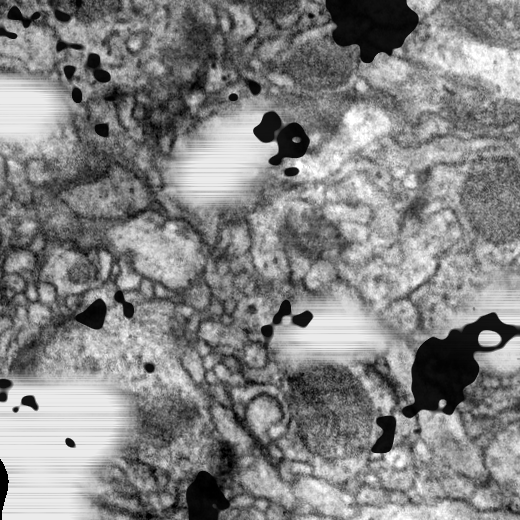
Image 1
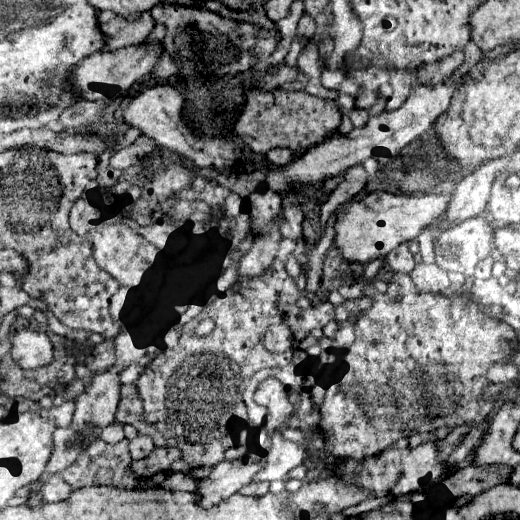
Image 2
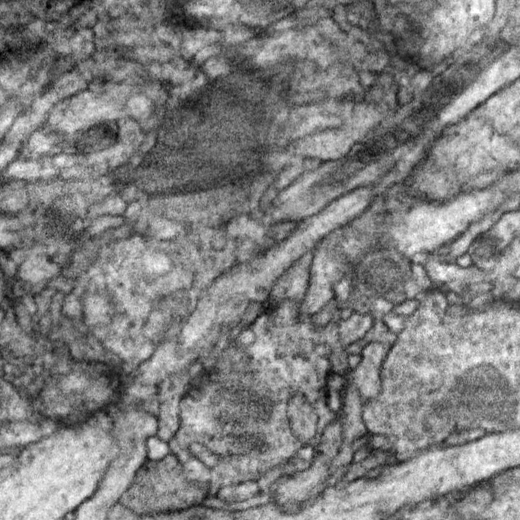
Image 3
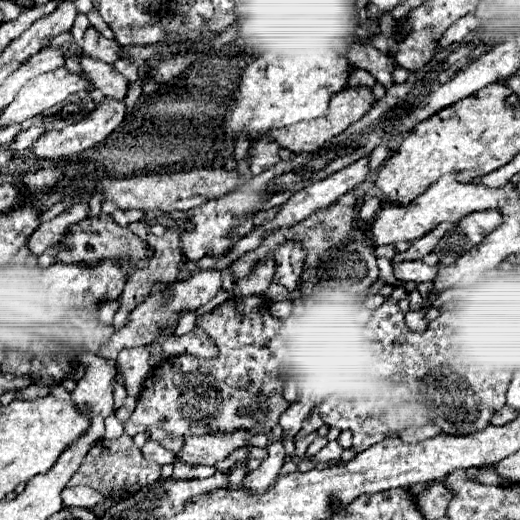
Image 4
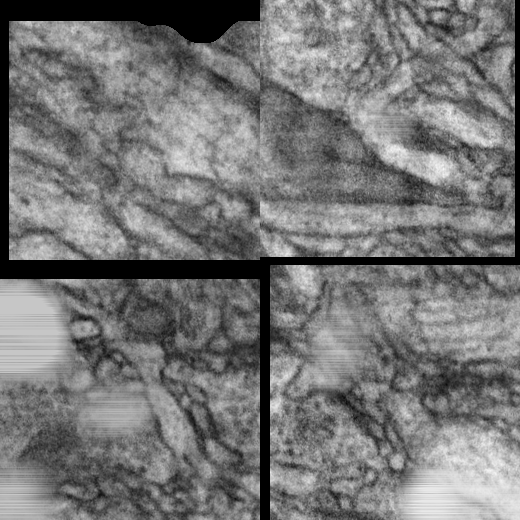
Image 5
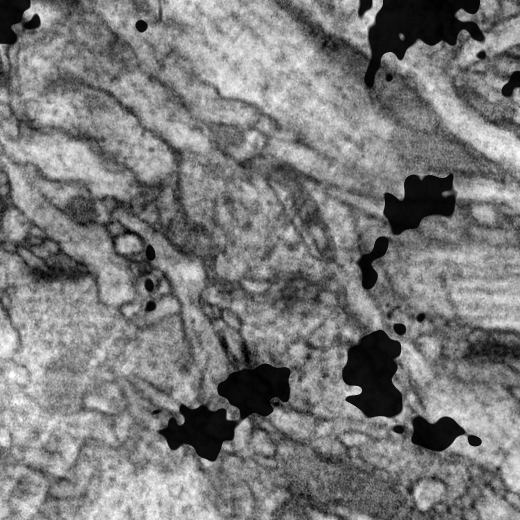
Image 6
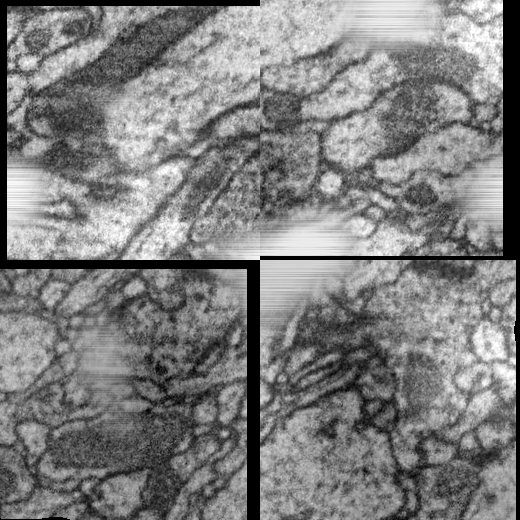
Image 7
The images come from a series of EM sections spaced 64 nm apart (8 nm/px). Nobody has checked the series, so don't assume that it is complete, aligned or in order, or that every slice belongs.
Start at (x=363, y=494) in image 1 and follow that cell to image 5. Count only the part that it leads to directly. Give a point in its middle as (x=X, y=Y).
(x=321, y=501)

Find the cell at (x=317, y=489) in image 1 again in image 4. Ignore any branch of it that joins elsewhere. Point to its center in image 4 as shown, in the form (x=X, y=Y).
(x=257, y=481)

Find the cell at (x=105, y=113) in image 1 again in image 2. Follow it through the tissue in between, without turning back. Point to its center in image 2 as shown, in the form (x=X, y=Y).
(x=432, y=74)

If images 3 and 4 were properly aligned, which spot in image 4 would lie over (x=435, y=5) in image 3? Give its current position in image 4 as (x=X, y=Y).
(x=417, y=2)

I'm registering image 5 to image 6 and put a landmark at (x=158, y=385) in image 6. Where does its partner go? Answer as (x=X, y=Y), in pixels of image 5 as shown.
(x=130, y=467)

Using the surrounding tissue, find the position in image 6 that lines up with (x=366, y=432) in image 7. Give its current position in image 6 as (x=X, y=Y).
(x=104, y=445)

